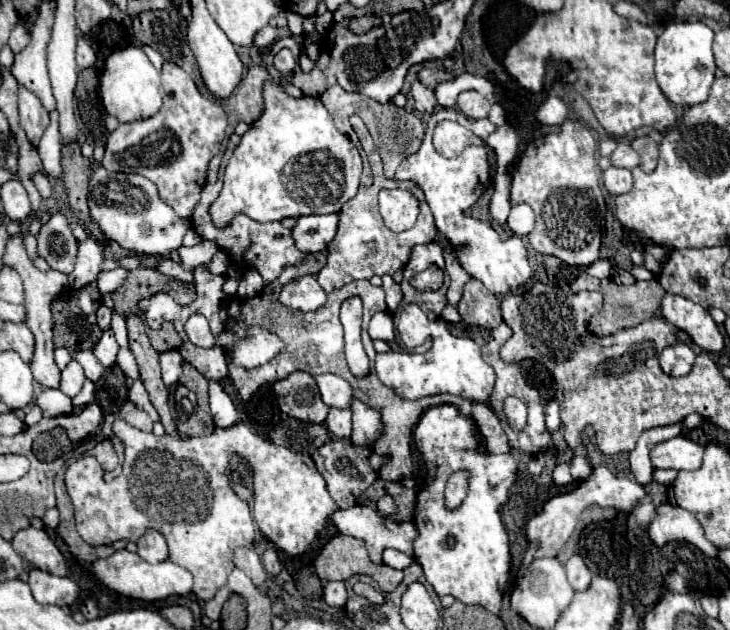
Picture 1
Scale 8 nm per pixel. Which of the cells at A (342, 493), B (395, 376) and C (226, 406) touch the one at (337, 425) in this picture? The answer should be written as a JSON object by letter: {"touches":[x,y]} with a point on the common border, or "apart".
{"A":{"touches":[339,438]},"B":"apart","C":"apart"}

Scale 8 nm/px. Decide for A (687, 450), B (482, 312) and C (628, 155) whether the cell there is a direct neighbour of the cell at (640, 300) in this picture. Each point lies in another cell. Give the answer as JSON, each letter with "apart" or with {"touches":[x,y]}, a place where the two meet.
{"A":"apart","B":"apart","C":"apart"}

